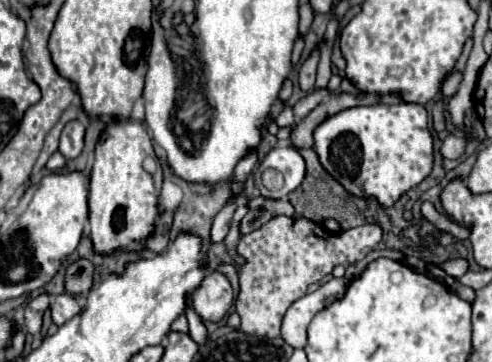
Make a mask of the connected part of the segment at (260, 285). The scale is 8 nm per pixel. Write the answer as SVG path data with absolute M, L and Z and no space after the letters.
M273 217L267 225L239 241L239 255L249 259L239 269L241 291L235 301L241 317L241 331L261 337L277 337L281 319L289 305L307 293L307 287L321 281L335 265L353 265L361 261L381 241L381 227L377 223L359 225L349 231L329 233L319 223L305 217Z

